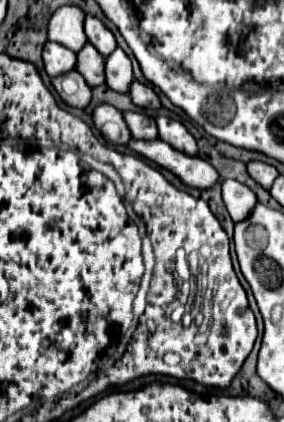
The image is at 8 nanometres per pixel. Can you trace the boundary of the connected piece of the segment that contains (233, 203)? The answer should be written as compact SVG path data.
M222 184L222 198L234 222L246 218L258 202L256 194L244 184Z

